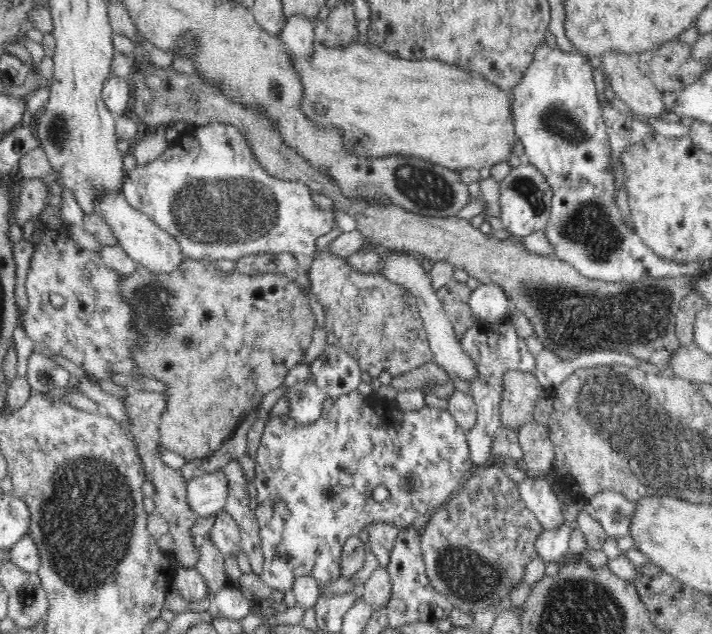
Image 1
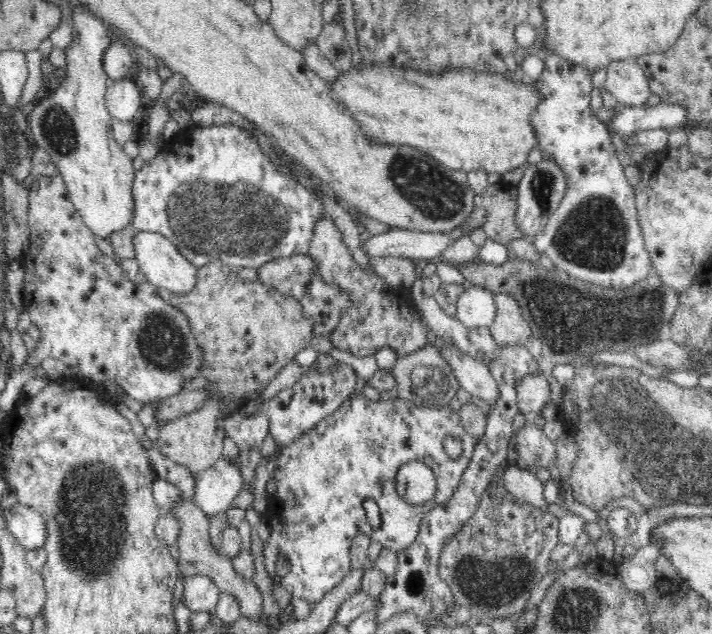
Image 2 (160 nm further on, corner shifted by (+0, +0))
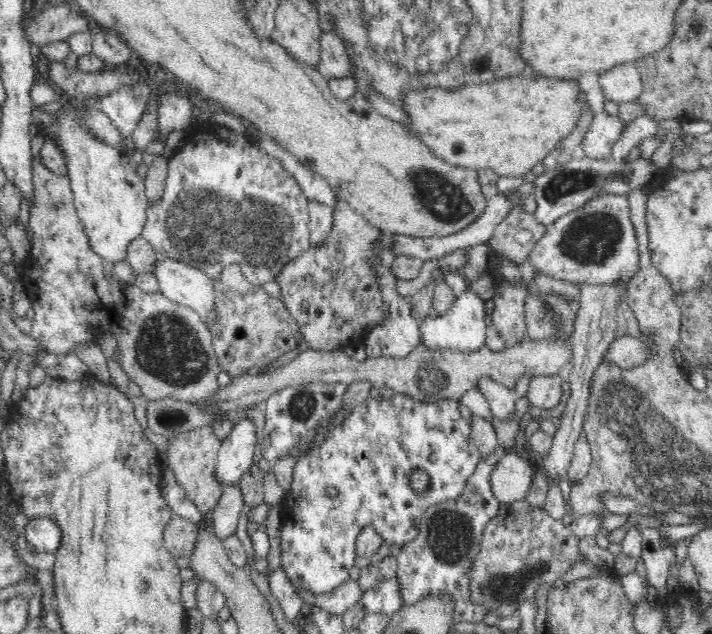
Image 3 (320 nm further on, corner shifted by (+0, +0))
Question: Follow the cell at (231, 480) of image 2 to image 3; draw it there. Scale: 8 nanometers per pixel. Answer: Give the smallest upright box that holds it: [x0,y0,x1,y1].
[214,417,256,488]

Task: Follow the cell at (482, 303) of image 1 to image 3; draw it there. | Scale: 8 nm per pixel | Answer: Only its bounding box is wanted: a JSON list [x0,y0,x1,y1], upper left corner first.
[419,286,486,352]

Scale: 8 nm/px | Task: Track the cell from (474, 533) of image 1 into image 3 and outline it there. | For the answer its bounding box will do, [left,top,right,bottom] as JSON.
[468,499,584,617]

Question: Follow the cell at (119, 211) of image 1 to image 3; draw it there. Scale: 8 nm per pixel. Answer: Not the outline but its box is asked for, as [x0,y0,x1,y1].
[154,254,217,325]

